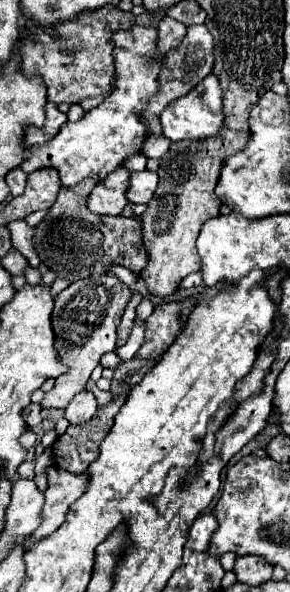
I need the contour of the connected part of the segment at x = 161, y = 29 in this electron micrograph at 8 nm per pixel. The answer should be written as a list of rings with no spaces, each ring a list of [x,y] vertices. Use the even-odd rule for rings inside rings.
[[[164,16],[158,24],[158,40],[156,40],[156,54],[154,54],[154,62],[162,60],[164,54],[168,50],[172,50],[174,46],[178,46],[178,42],[182,42],[186,34],[186,26],[170,16]]]

